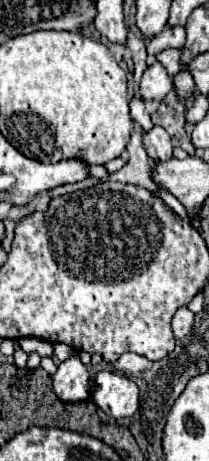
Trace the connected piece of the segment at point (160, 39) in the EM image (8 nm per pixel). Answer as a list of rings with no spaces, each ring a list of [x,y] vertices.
[[[183,26],[177,28],[165,28],[161,34],[157,34],[149,44],[147,44],[147,52],[149,54],[157,54],[163,52],[167,48],[183,48],[187,40],[187,32]]]

